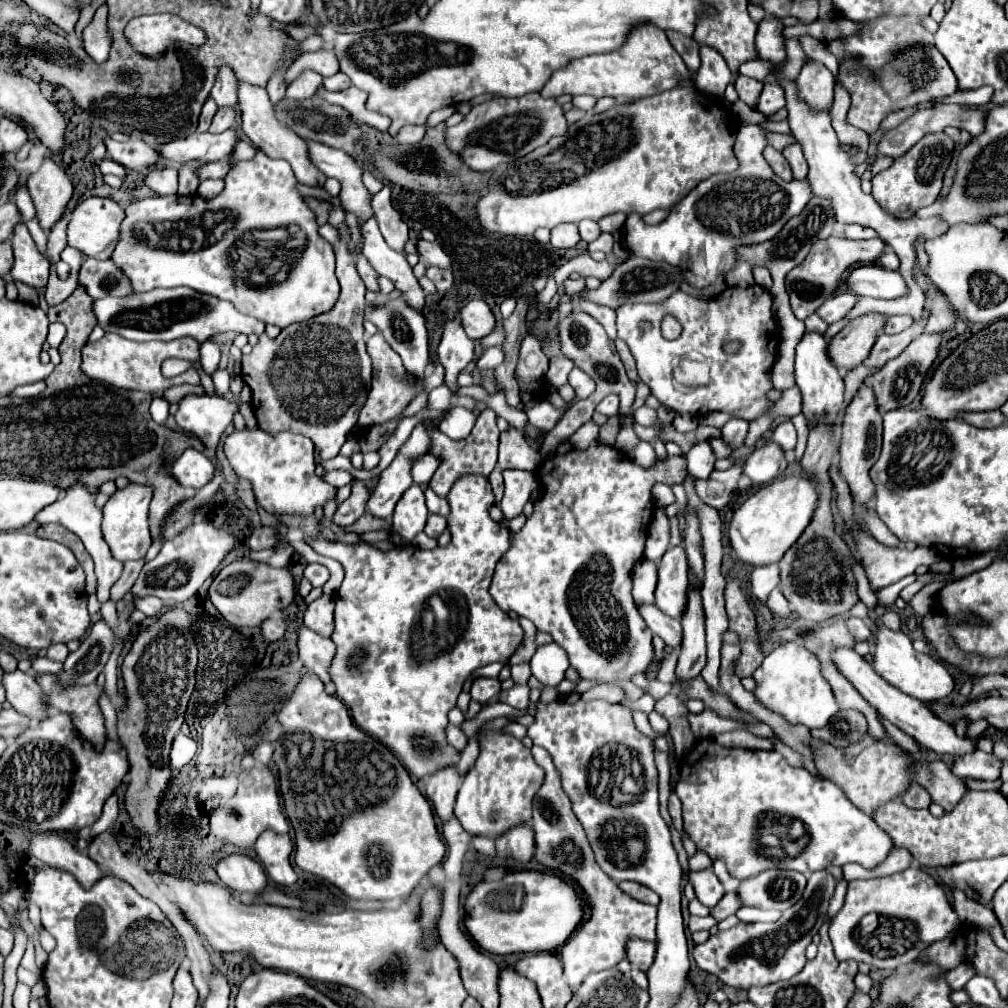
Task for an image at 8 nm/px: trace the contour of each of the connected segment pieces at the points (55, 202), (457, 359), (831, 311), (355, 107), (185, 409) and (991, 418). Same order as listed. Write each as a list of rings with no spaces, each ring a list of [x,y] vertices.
[[[44,157],[40,169],[28,177],[26,185],[42,229],[50,231],[50,227],[62,217],[66,203],[72,197],[72,181],[62,167],[58,167],[50,157]]]
[[[458,315],[446,321],[442,339],[438,345],[438,357],[440,363],[446,369],[446,383],[452,391],[458,389],[456,377],[458,373],[474,359],[474,341],[464,333]]]
[[[836,293],[832,295],[828,301],[824,301],[816,313],[820,315],[820,319],[824,319],[828,325],[840,321],[856,303],[856,297],[852,293]]]
[[[322,87],[322,89],[318,89],[318,93],[320,93],[324,99],[328,99],[330,103],[344,107],[358,123],[370,125],[370,127],[374,127],[374,129],[378,129],[378,131],[382,131],[382,133],[388,131],[390,119],[384,117],[384,115],[378,115],[378,113],[368,111],[368,109],[364,107],[364,103],[366,103],[366,93],[362,93],[360,89],[350,87],[350,89],[346,89],[346,91],[342,91],[342,93],[330,93],[330,91],[326,91],[326,89]]]
[[[188,395],[180,401],[176,423],[206,443],[208,458],[217,465],[216,447],[220,435],[232,423],[236,411],[238,405],[226,399],[208,397],[208,395],[200,395],[200,397]]]
[[[980,411],[980,413],[960,413],[960,419],[974,427],[998,427],[1006,419],[1002,419],[1000,411]]]

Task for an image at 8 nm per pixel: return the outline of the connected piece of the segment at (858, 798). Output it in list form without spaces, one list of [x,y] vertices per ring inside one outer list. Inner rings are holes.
[[[864,735],[858,743],[852,743],[844,749],[838,749],[830,745],[828,741],[814,739],[810,741],[810,749],[814,755],[814,765],[820,771],[822,777],[834,781],[844,795],[866,815],[874,815],[882,805],[888,801],[898,799],[904,791],[910,789],[910,785],[916,779],[916,767],[912,753],[904,751],[900,745],[874,739],[872,735]]]

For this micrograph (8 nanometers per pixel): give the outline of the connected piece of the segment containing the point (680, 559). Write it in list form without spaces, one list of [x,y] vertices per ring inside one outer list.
[[[672,547],[664,553],[662,561],[658,563],[658,585],[656,585],[656,607],[680,619],[686,611],[688,603],[688,561],[682,547]]]

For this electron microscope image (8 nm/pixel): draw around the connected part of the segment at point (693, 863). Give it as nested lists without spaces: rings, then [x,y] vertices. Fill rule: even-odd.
[[[698,851],[694,857],[690,857],[690,871],[702,871],[708,867],[712,867],[712,861],[710,857],[706,857],[706,853]]]

